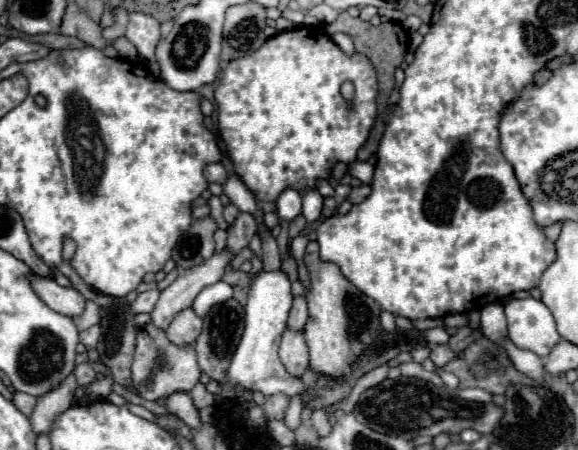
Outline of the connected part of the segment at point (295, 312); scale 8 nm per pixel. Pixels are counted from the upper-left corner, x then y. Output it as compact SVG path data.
M296 296L294 298L294 306L290 310L290 316L288 316L288 328L292 332L302 332L304 326L306 326L306 320L308 320L306 298L304 296Z

